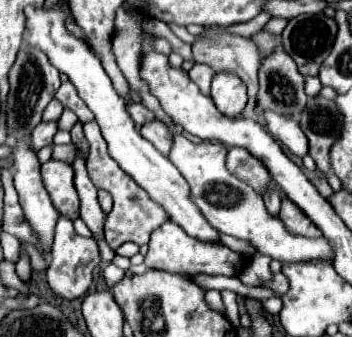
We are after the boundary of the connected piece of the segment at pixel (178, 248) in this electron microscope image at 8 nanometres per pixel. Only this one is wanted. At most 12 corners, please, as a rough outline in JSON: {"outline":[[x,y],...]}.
{"outline":[[166,222],[144,264],[170,274],[238,276],[244,258]]}

